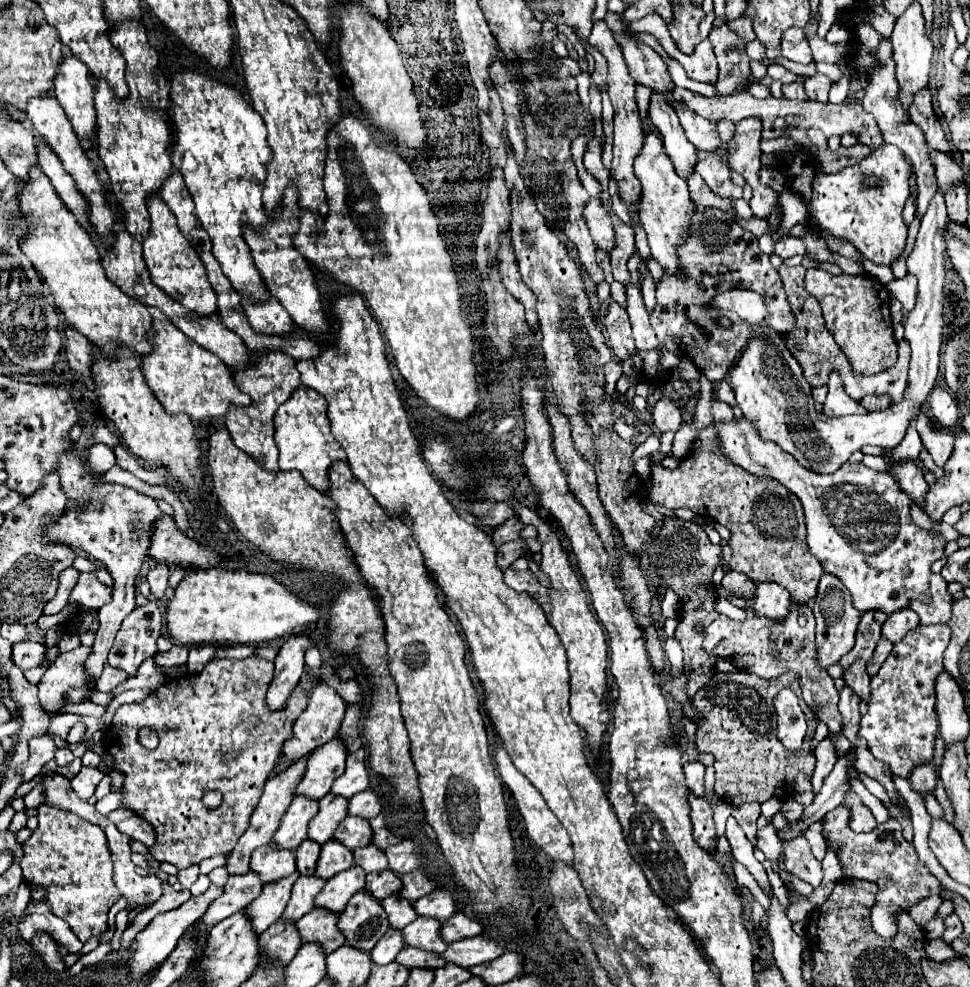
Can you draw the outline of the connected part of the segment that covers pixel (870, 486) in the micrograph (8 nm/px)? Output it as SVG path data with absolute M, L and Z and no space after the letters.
M733 420L727 424L715 424L719 430L719 444L727 458L741 466L743 470L755 474L757 478L773 478L789 488L801 500L807 524L807 548L819 560L825 574L839 578L845 588L853 596L853 606L863 614L869 610L879 610L885 614L893 614L905 606L913 608L921 624L945 624L951 618L951 594L947 592L947 582L941 574L931 572L931 564L943 556L947 540L937 530L923 530L911 518L911 506L915 504L897 482L889 476L889 472L877 472L867 468L865 464L843 464L833 476L821 476L801 468L793 456L789 456L777 444L765 444L753 432L753 426L747 420Z

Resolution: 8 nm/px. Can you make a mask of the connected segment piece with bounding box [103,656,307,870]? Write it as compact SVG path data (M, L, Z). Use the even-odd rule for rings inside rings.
M255 656L243 660L213 658L199 674L187 676L187 686L183 678L179 678L151 692L147 700L139 704L123 704L117 708L103 744L107 744L107 752L113 758L113 768L125 774L121 806L139 814L155 828L155 844L149 852L157 862L169 862L183 870L217 854L227 856L245 832L263 786L281 758L281 744L289 738L289 732L293 732L293 720L297 720L307 704L305 692L297 686L285 712L265 710L265 688L269 688L269 680L273 680L273 662L269 660ZM143 726L159 734L159 746L155 750L147 750L137 742L137 732ZM209 790L223 794L217 808L207 808L201 802Z

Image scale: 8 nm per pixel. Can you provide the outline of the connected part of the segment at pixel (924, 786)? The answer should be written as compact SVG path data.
M933 760L925 762L925 764L917 764L909 776L909 782L921 782L921 796L933 794L935 786L937 786L937 768L933 764Z

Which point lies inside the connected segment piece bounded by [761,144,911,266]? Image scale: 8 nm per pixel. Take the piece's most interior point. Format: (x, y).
(869, 217)

